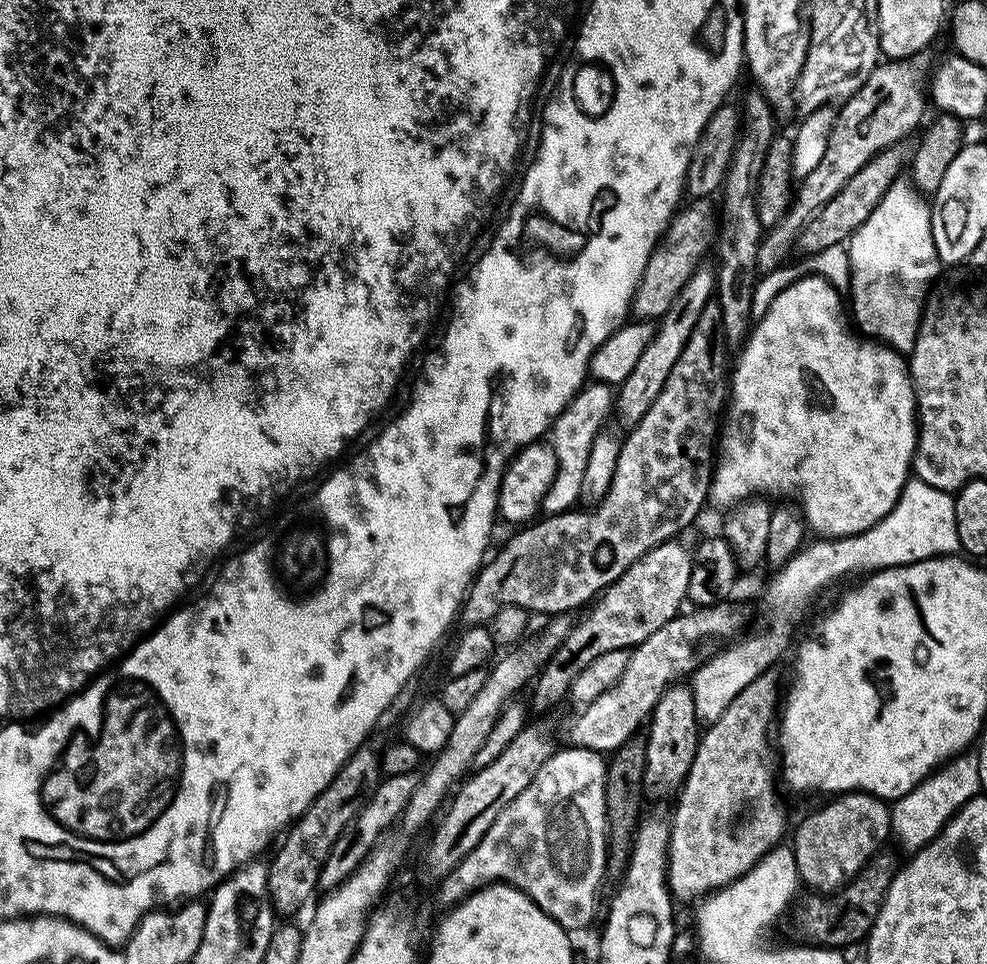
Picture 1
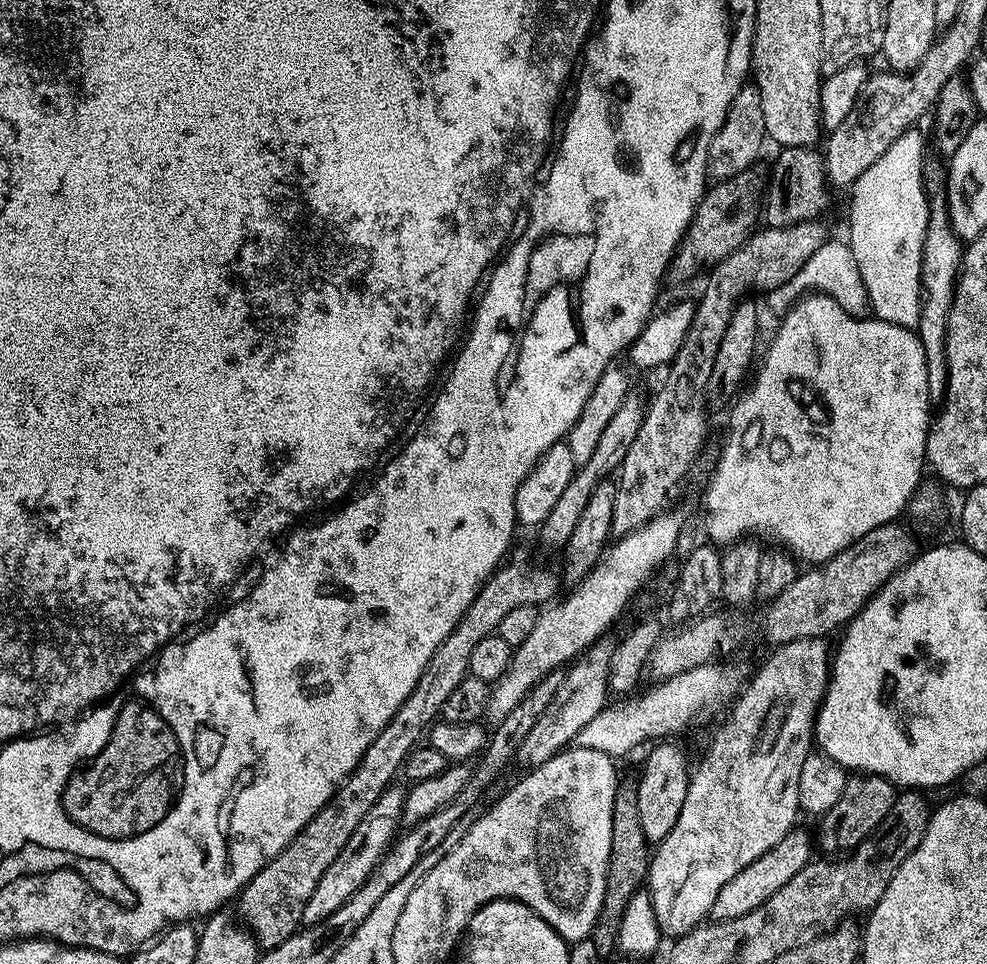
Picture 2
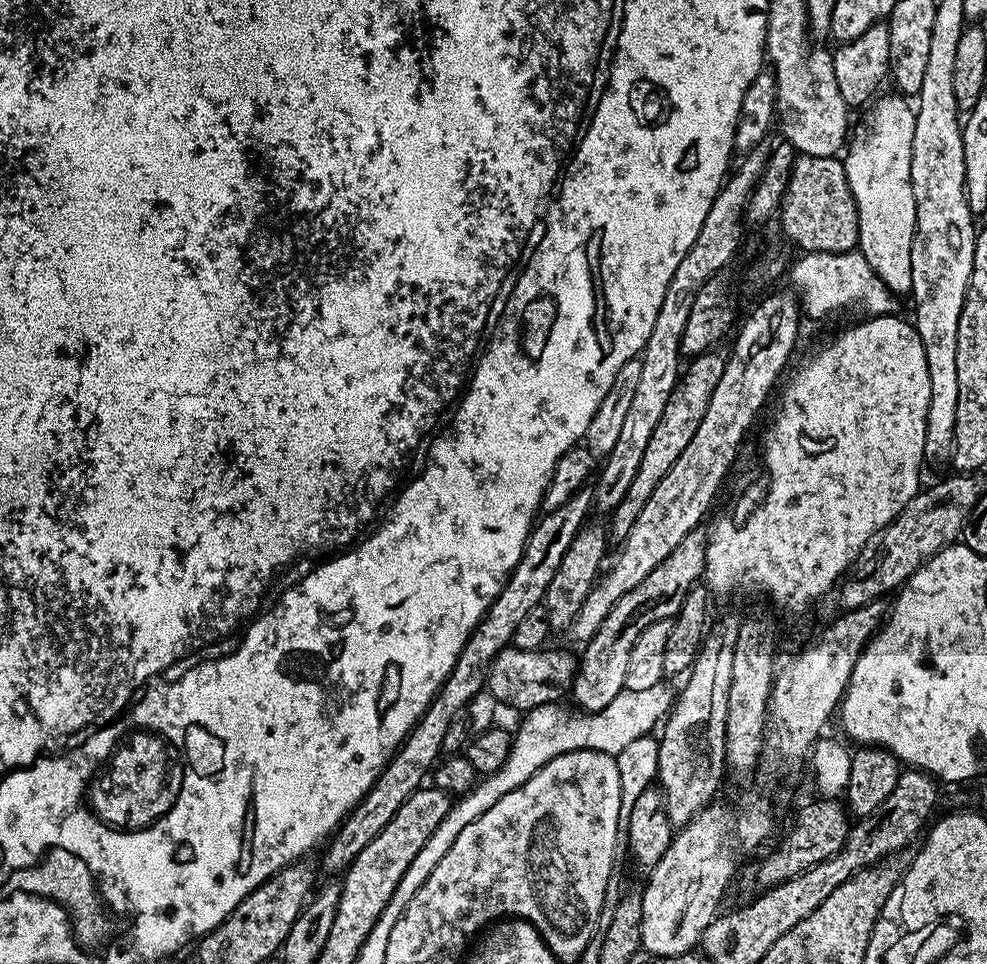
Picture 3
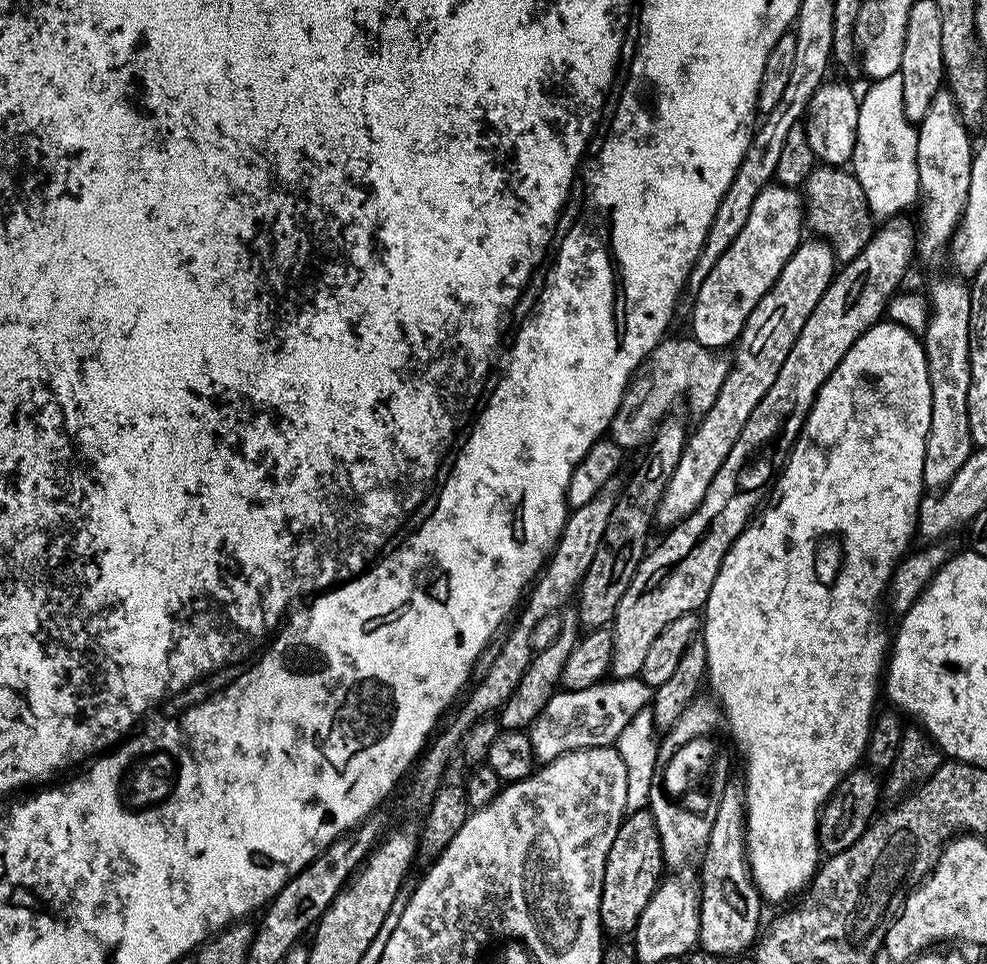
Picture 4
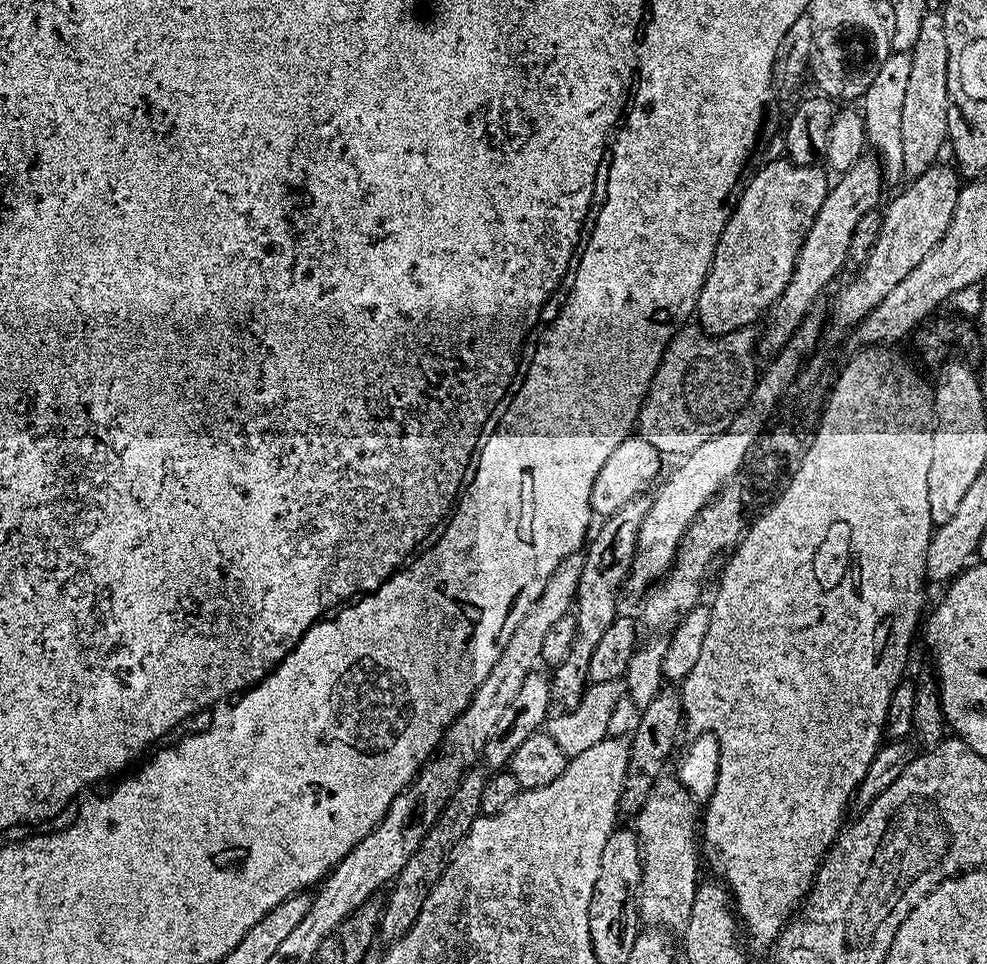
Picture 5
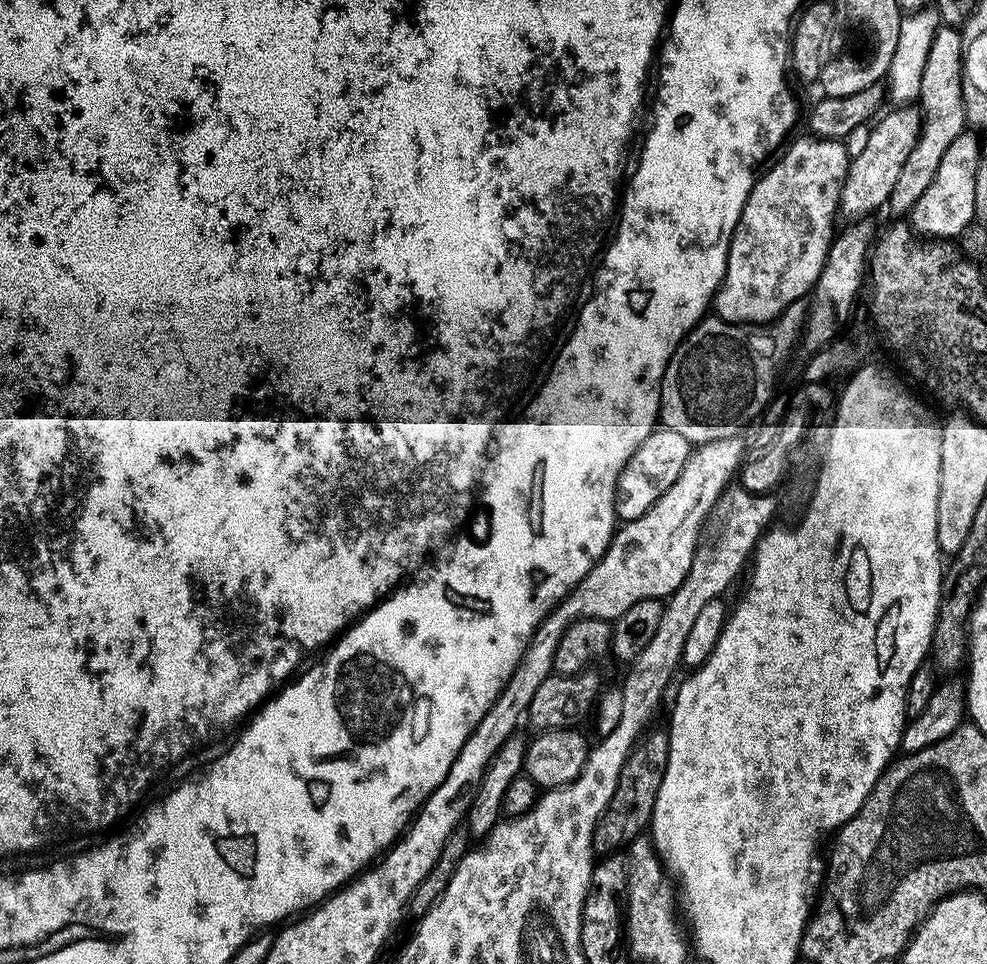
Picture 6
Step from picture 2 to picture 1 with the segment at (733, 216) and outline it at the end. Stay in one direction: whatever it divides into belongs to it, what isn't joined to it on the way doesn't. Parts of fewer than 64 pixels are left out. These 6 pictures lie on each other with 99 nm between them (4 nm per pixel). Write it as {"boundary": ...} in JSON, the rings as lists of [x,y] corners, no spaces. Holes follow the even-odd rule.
{"boundary":[[[696,198],[685,203],[668,223],[668,229],[654,246],[646,268],[642,270],[642,278],[638,282],[636,292],[632,295],[631,315],[637,320],[659,321],[670,302],[686,286],[690,274],[701,267],[704,255],[709,255],[718,236],[718,212],[713,201],[708,198]]]}

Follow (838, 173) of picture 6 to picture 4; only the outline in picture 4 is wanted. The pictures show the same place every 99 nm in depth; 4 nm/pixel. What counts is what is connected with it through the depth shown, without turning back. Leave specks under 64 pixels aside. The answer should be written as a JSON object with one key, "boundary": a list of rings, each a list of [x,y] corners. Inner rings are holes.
{"boundary":[[[773,182],[765,186],[762,194],[754,198],[754,206],[750,206],[746,226],[742,226],[734,242],[730,242],[726,254],[714,262],[714,270],[706,274],[706,282],[702,282],[698,290],[696,302],[690,308],[691,339],[713,350],[724,350],[727,344],[728,347],[735,345],[754,306],[758,306],[770,286],[778,282],[778,274],[782,274],[786,262],[794,254],[805,232],[803,195],[784,184]]]}

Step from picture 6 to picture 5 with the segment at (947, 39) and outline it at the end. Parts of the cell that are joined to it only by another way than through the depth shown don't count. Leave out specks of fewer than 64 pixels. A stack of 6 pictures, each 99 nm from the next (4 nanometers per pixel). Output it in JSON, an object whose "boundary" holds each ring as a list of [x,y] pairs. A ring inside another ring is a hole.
{"boundary":[[[929,10],[922,18],[922,26],[918,30],[918,38],[910,49],[912,62],[910,64],[910,82],[906,85],[906,99],[902,102],[902,156],[904,170],[909,177],[915,178],[922,175],[927,168],[937,163],[936,155],[945,151],[948,138],[948,67],[950,66],[950,46],[946,46],[946,22],[939,11]]]}

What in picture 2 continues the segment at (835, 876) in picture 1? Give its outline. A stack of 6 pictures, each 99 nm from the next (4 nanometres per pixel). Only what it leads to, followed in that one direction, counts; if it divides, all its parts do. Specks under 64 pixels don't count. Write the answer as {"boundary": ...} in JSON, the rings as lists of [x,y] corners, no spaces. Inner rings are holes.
{"boundary":[[[867,774],[849,775],[838,802],[819,817],[820,829],[814,832],[814,840],[817,845],[820,843],[820,848],[824,851],[821,853],[847,854],[857,848],[880,825],[882,818],[890,814],[897,795],[896,785],[881,777]]]}

